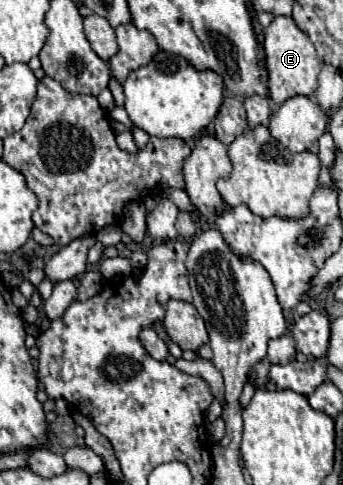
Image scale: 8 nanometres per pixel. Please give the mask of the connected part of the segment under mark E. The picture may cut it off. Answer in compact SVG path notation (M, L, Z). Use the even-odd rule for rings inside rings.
M275 16L273 22L263 28L265 36L265 56L267 56L267 68L269 68L269 92L271 100L281 106L287 98L305 94L313 96L317 90L317 76L321 72L321 62L317 58L317 52L311 44L311 40L301 32L291 16Z

